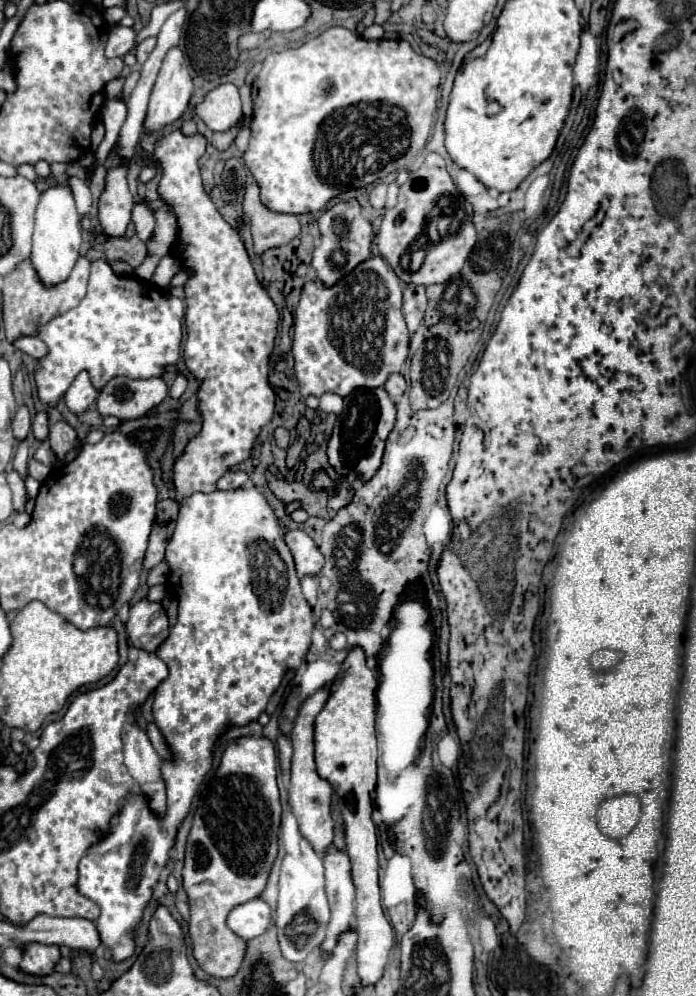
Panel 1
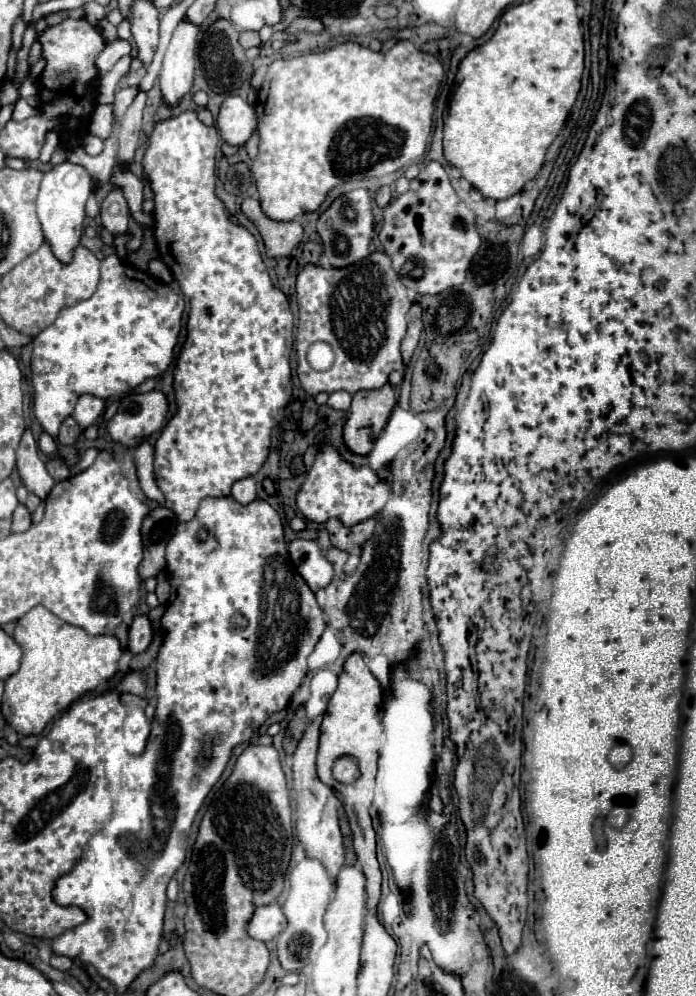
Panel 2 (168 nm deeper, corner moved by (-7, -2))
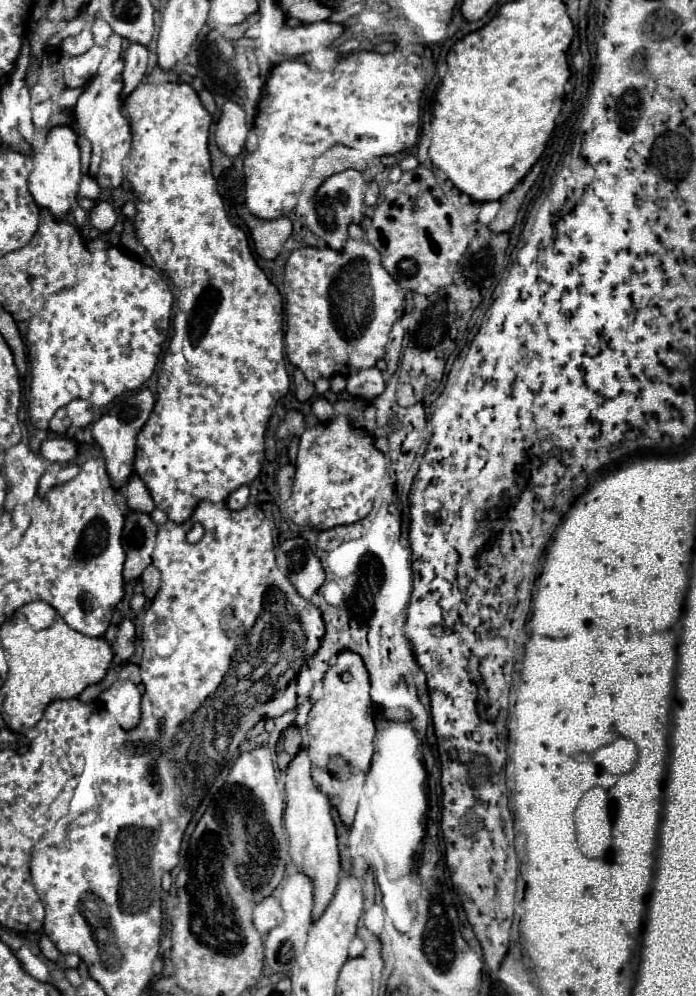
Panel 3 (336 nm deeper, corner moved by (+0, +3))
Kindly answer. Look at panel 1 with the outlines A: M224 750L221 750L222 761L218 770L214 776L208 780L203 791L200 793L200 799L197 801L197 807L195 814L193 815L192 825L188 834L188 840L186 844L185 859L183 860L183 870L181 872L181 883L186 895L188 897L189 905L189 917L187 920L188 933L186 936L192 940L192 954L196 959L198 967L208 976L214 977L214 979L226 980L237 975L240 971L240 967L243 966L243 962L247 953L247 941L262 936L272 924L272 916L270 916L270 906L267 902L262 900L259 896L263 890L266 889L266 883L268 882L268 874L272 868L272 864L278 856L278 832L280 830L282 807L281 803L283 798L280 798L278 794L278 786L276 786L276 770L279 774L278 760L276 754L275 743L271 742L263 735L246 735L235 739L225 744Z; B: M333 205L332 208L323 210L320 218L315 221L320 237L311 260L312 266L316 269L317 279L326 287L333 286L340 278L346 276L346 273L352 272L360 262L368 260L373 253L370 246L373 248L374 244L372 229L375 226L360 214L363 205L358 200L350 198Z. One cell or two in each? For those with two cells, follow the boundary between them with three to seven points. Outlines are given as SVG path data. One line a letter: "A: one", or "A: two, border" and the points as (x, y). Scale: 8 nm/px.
A: two, border (258, 897), (238, 904), (226, 916), (226, 924), (234, 932), (247, 940)
B: one

